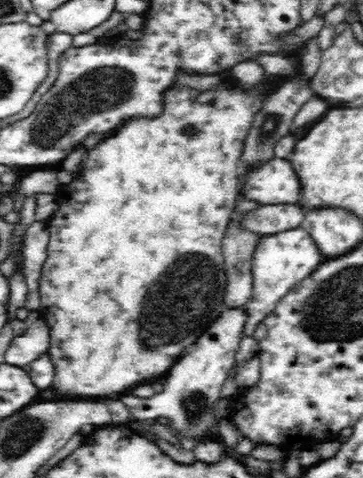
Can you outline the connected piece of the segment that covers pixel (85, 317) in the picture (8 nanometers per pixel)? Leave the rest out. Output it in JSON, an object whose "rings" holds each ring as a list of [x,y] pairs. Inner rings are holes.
{"rings":[[[234,81],[232,87],[220,85],[218,91],[222,93],[208,91],[208,93],[198,95],[194,93],[194,89],[182,91],[182,93],[178,91],[178,95],[176,91],[168,93],[166,111],[160,117],[132,120],[116,133],[116,137],[110,137],[102,143],[99,142],[98,147],[89,149],[82,169],[74,178],[73,183],[60,186],[54,194],[57,209],[45,222],[49,235],[48,243],[46,243],[46,259],[40,269],[40,305],[37,309],[50,327],[48,357],[54,365],[52,389],[58,391],[62,397],[70,397],[74,401],[76,399],[114,399],[114,397],[120,397],[118,393],[126,395],[134,387],[168,373],[170,367],[185,354],[184,351],[194,345],[226,309],[224,295],[226,295],[228,279],[226,279],[224,257],[222,257],[222,241],[226,237],[226,229],[232,219],[230,213],[234,211],[234,205],[236,205],[234,201],[238,195],[238,169],[236,167],[242,155],[240,151],[246,137],[246,129],[250,127],[254,113],[260,111],[262,101],[266,98],[262,90],[246,93],[236,85],[239,85],[237,81]],[[186,125],[196,125],[198,135],[194,139],[184,137],[182,129]]]}

